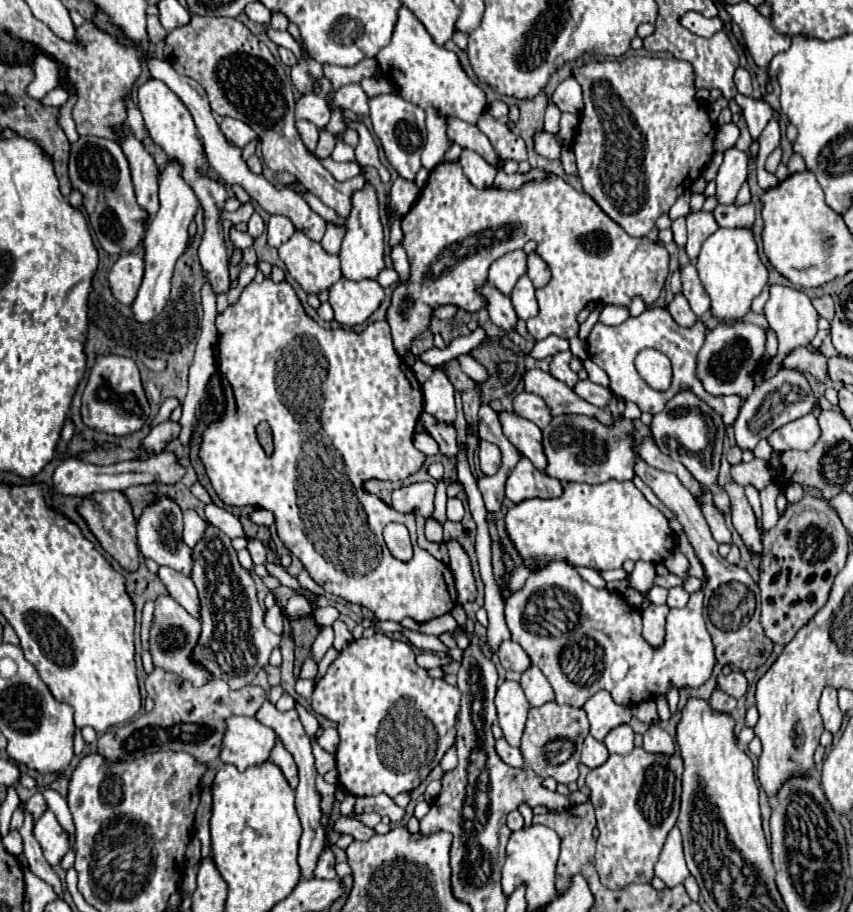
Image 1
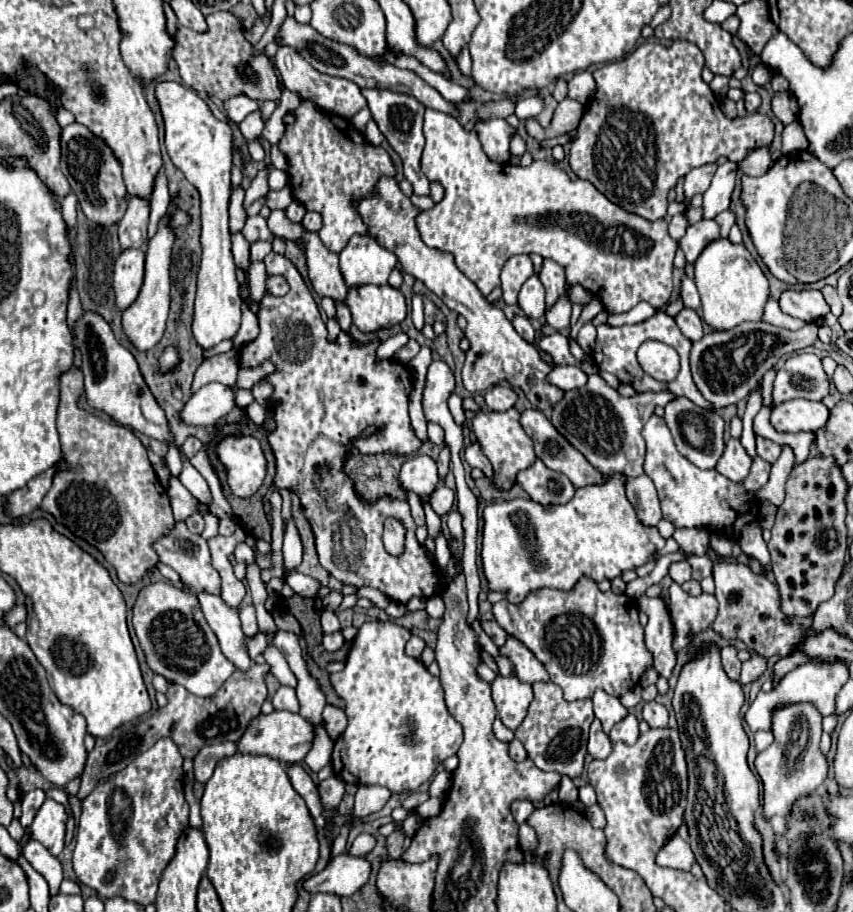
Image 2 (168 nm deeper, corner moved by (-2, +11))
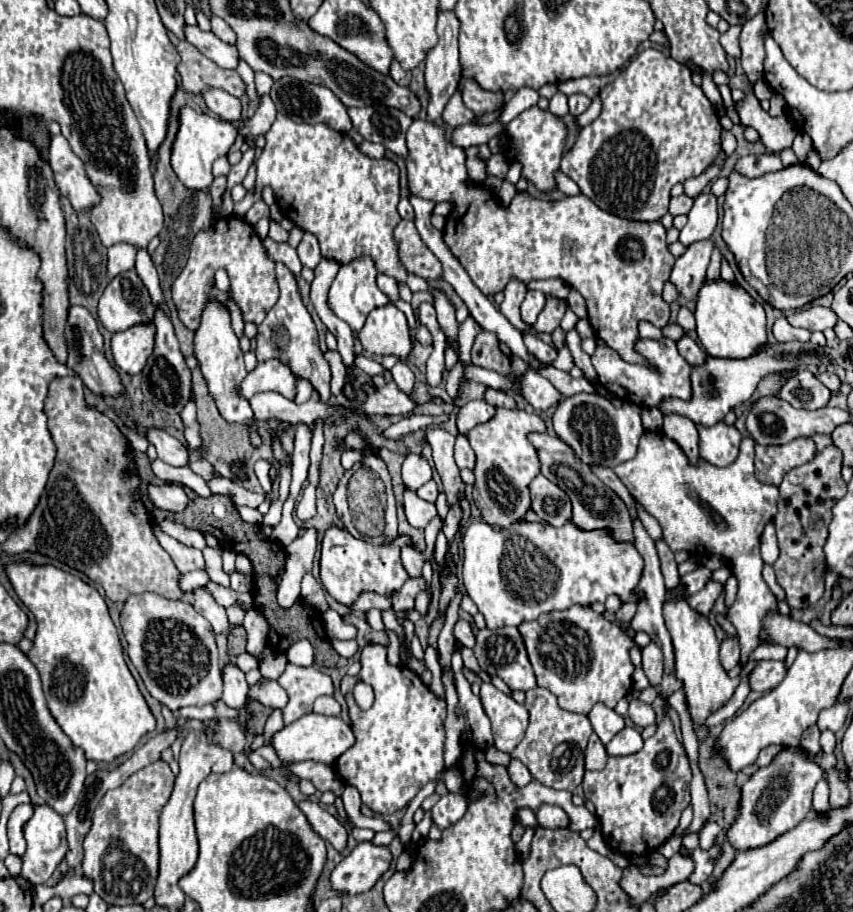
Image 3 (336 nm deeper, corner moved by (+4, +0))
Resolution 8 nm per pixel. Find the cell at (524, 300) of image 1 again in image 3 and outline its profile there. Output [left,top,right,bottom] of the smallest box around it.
[521,290,547,324]

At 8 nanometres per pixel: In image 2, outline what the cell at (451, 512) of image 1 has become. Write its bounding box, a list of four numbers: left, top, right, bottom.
[429,485,455,515]

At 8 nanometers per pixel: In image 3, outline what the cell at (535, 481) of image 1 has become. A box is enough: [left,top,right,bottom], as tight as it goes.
[531,474,571,526]

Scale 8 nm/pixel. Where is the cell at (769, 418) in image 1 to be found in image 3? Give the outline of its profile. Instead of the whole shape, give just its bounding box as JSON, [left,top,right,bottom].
[779,372,831,410]

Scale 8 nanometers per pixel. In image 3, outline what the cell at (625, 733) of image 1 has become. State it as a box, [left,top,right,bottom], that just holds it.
[607,728,643,756]

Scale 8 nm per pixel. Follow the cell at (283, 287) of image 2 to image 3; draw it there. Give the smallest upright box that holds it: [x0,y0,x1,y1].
[171,214,277,332]

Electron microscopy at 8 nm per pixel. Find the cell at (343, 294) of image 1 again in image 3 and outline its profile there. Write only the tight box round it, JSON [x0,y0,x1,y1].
[359,304,413,362]

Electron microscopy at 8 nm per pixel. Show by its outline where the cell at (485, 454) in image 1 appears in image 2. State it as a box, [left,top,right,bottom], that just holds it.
[471,409,537,489]

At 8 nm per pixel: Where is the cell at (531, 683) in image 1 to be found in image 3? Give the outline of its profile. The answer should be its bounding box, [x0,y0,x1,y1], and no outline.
[473,626,537,690]

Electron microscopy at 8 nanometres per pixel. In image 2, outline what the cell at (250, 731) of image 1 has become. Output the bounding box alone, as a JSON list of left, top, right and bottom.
[237,711,313,765]

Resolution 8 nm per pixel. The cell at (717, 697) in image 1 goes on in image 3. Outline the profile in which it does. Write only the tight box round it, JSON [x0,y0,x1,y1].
[721,636,739,670]

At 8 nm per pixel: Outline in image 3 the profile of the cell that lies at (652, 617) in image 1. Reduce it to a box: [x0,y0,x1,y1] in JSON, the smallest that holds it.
[641,642,663,684]

